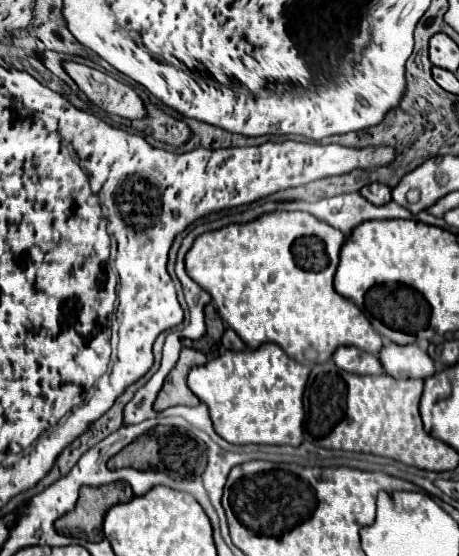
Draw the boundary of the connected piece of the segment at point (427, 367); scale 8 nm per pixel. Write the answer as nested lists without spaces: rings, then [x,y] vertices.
[[[388,343],[378,353],[378,359],[380,359],[384,371],[396,379],[400,379],[400,377],[426,379],[428,375],[434,373],[432,359],[418,345]]]

